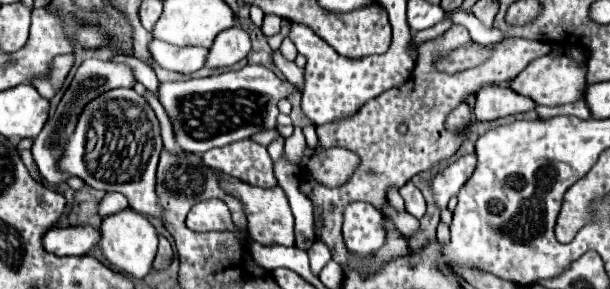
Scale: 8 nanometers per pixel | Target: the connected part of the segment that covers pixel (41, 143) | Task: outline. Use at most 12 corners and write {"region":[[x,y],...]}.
{"region":[[86,60],[54,118],[34,138],[42,178],[58,186],[56,162],[82,108],[106,90],[134,88],[132,68]]}

